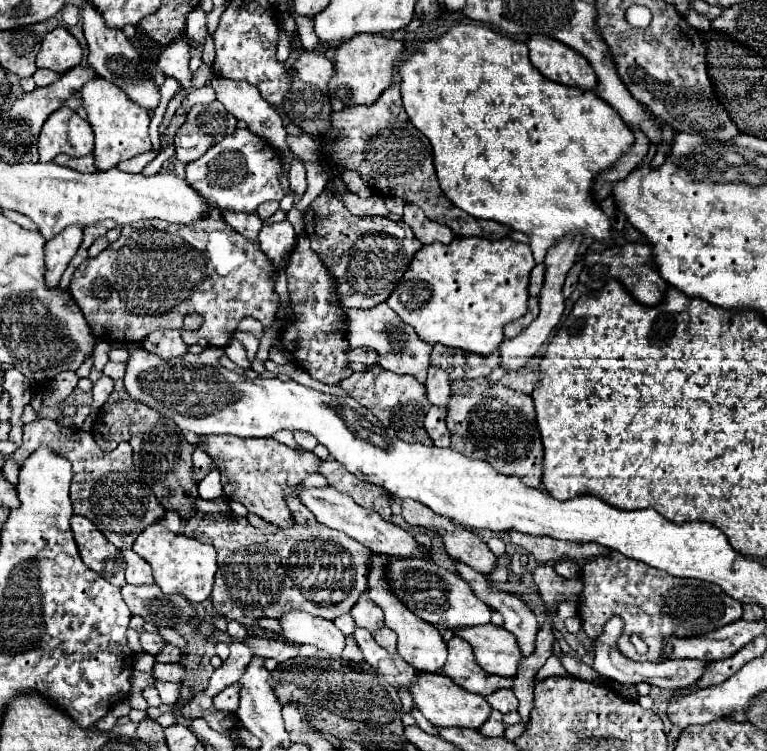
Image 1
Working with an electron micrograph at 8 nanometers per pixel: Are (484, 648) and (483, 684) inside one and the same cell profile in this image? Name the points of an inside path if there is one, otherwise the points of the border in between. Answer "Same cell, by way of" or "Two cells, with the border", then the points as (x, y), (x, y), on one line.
Two cells, with the border (455, 634), (463, 638), (468, 644), (471, 644), (475, 659), (484, 669), (484, 672), (513, 679)

